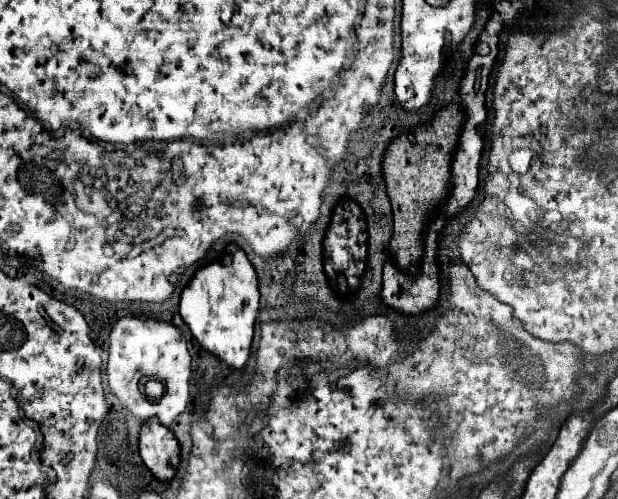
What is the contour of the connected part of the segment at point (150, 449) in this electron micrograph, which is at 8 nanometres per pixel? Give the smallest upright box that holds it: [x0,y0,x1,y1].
[140,421,180,483]

